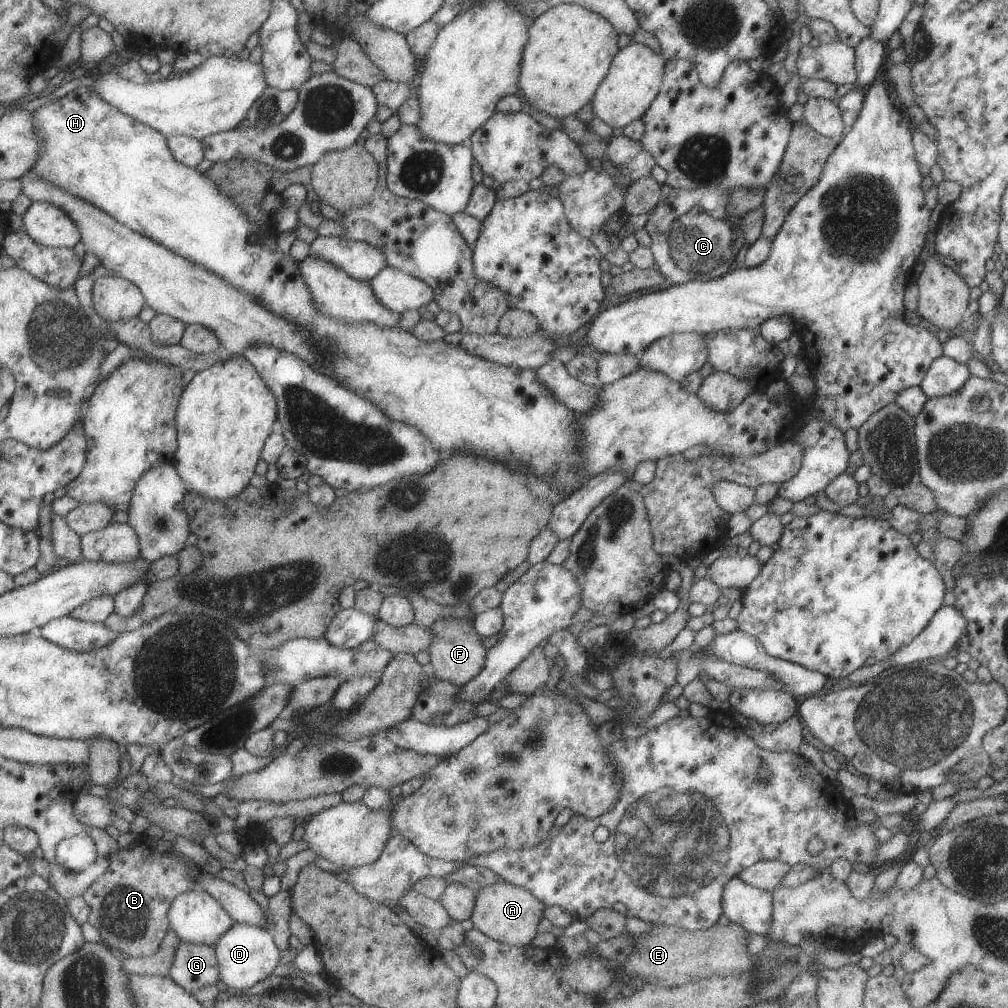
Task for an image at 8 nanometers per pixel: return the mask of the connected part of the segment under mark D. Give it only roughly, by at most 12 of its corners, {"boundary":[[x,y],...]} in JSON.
{"boundary":[[235,923],[215,947],[220,980],[240,992],[269,978],[273,932]]}

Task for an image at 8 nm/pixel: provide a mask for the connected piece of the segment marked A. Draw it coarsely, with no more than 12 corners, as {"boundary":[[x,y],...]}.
{"boundary":[[497,880],[475,892],[470,920],[485,936],[529,945],[545,905]]}

